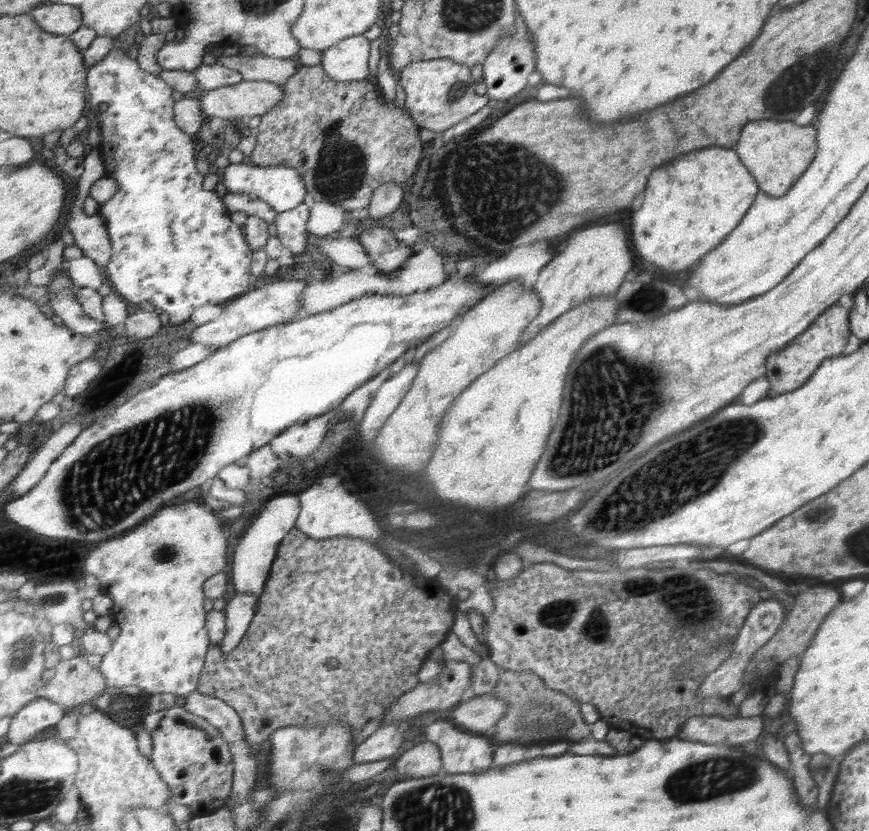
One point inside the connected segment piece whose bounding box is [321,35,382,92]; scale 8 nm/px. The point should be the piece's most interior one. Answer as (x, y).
(347, 61)

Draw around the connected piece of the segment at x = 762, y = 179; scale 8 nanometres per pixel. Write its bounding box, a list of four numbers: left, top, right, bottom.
[736,120,816,197]

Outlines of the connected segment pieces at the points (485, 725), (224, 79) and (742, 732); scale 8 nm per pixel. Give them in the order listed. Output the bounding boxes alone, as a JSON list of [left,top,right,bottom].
[[452,693,507,732],[192,62,243,96],[678,715,764,746]]

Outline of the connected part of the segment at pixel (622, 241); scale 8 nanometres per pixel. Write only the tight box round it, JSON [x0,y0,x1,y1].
[519,224,632,344]

